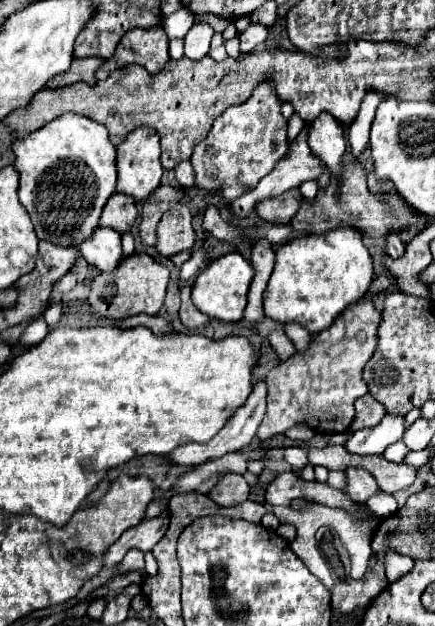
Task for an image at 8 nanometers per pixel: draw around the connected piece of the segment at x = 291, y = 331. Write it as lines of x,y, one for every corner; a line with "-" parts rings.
288,323
288,325
284,325
284,331
286,331
286,335
292,339
292,343
296,345
298,351
306,349
308,343
310,343
310,339
312,339
312,335
310,335
302,325
298,325
298,323

